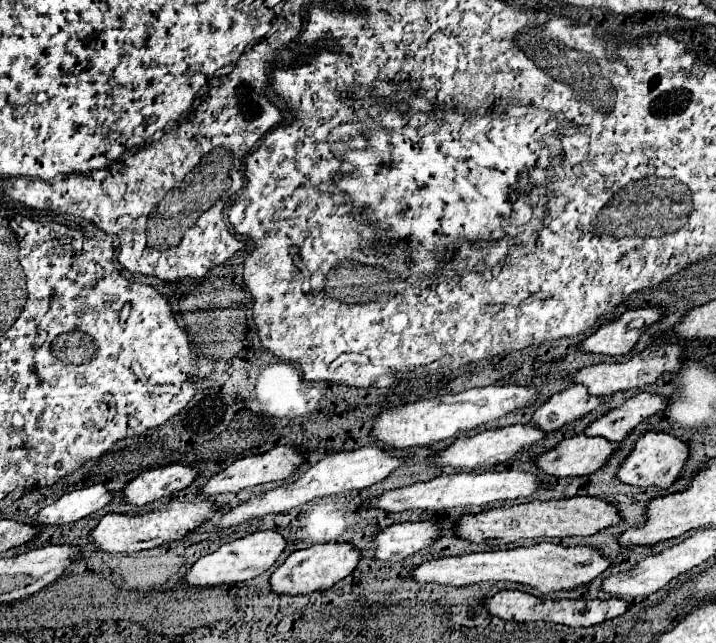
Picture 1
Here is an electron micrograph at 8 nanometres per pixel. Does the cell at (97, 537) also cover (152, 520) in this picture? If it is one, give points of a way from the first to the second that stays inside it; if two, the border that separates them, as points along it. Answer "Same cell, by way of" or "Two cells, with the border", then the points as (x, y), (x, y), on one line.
Same cell, by way of (126, 534)

